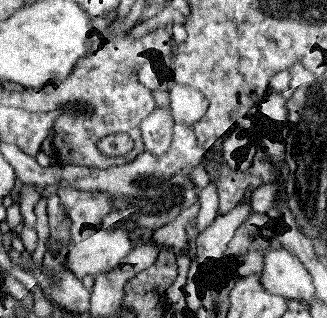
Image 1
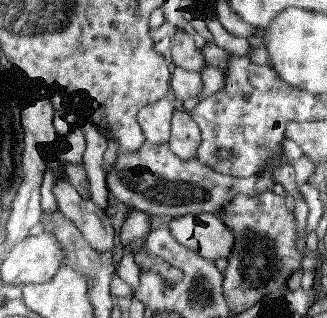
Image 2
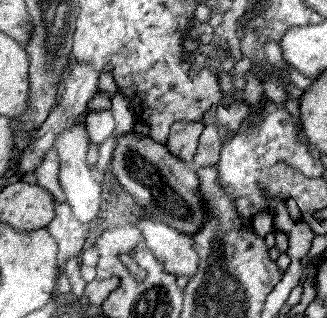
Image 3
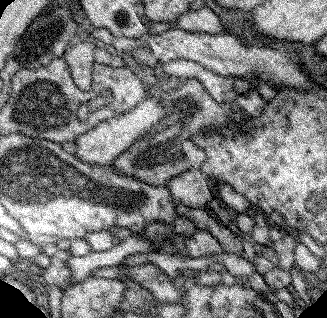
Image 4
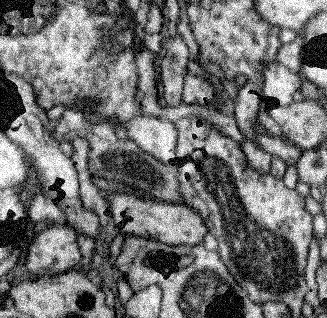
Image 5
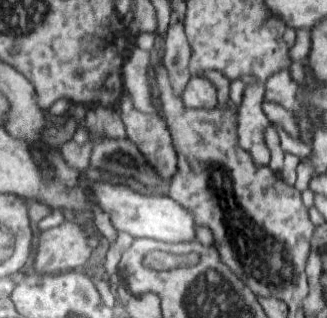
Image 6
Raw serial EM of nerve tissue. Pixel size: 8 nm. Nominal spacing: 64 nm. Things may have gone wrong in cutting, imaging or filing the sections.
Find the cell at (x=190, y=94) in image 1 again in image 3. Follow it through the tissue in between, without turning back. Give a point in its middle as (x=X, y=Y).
(x=184, y=138)

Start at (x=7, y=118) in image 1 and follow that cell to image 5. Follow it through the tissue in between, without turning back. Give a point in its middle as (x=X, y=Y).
(x=306, y=123)

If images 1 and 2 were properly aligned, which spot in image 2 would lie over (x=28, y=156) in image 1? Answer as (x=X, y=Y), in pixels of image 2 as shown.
(x=314, y=167)

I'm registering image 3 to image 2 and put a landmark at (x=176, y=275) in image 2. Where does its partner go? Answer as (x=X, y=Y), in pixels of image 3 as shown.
(x=138, y=281)

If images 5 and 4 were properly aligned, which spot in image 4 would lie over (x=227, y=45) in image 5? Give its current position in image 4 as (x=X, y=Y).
(x=208, y=298)

